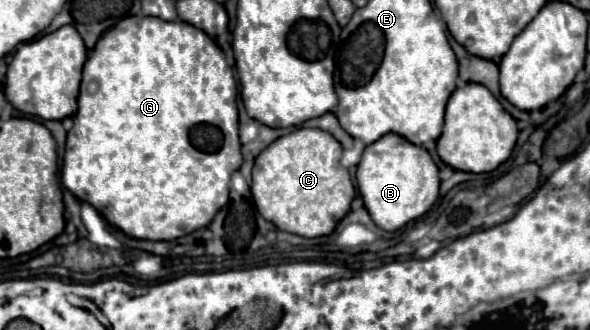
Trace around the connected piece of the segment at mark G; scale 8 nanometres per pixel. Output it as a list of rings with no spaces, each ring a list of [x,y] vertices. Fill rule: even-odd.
[[[155,16],[119,20],[91,50],[77,100],[79,110],[67,134],[61,180],[81,202],[89,202],[127,236],[175,240],[205,228],[229,202],[229,180],[241,166],[237,84],[223,50],[203,30],[181,20],[165,22]],[[139,130],[151,130],[151,142],[133,138],[141,136]]]

